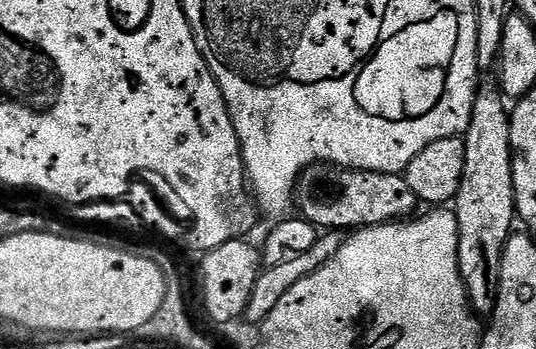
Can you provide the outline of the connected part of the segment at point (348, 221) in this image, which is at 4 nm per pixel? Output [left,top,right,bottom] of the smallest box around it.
[295,163,419,231]

